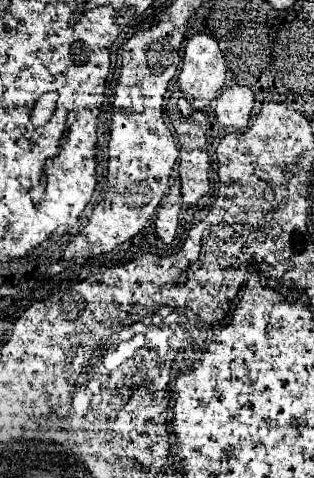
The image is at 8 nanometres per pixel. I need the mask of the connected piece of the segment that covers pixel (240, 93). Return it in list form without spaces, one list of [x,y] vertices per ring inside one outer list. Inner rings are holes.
[[[233,85],[219,93],[215,101],[215,117],[223,127],[243,129],[249,125],[254,103],[254,93],[249,87]]]

